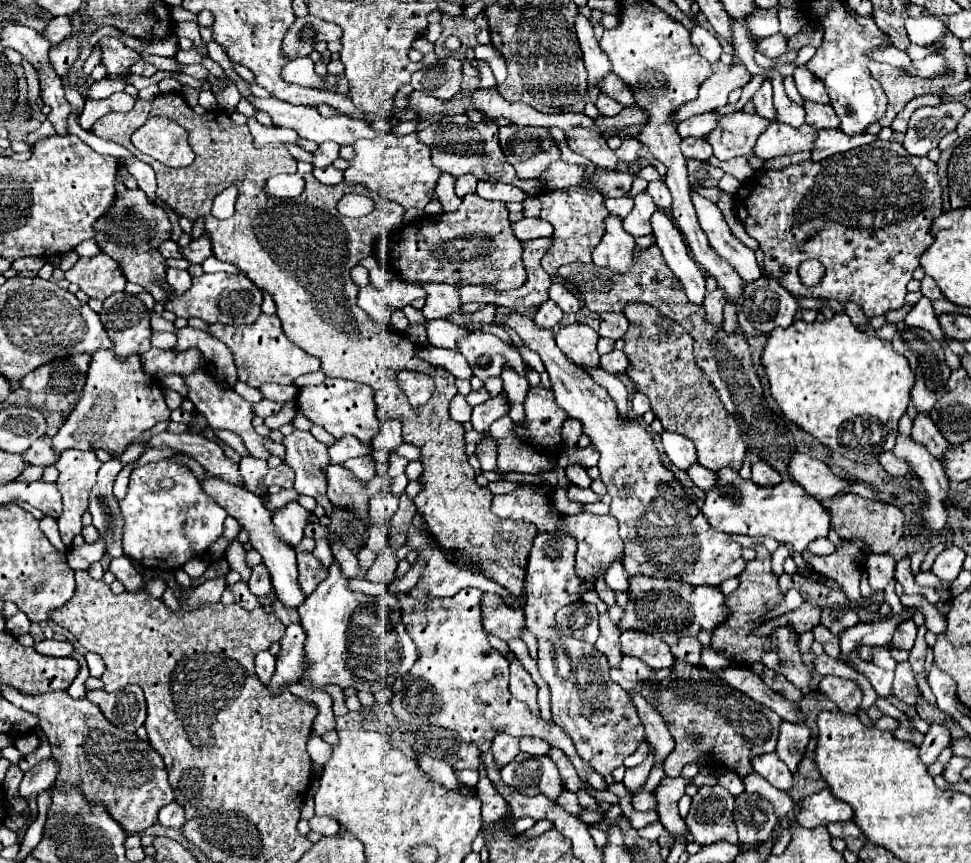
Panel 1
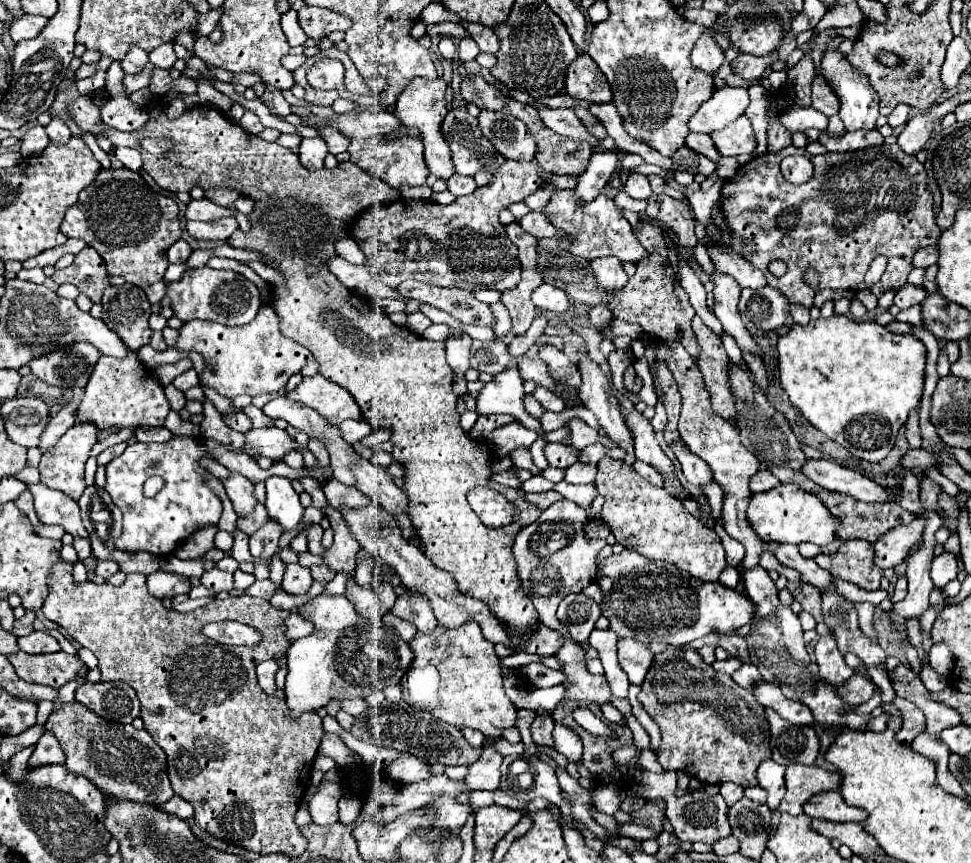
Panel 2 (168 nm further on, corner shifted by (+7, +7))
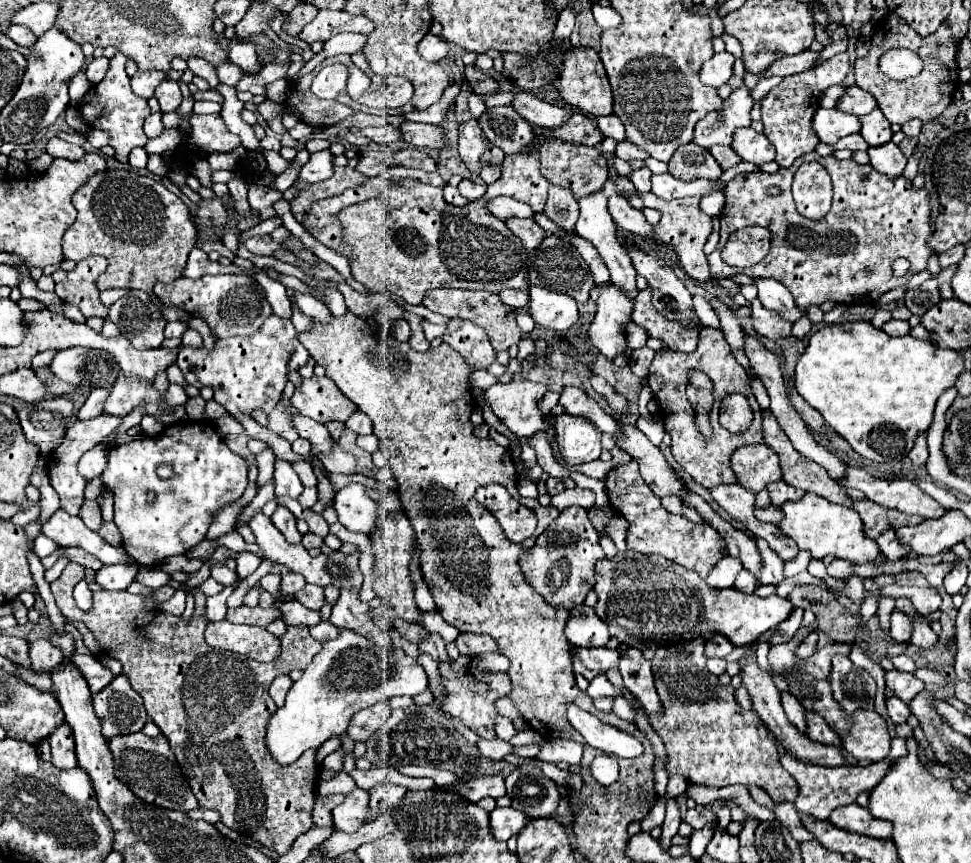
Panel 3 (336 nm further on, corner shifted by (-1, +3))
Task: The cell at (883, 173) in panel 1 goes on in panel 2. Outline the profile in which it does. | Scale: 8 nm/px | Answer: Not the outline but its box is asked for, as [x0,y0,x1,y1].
[720,143,942,309]

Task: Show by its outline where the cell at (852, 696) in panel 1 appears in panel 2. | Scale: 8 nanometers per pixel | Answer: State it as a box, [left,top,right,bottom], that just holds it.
[836,675,882,705]

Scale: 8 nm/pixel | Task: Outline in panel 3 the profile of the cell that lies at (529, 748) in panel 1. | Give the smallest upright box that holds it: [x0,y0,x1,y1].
[496,717,518,741]

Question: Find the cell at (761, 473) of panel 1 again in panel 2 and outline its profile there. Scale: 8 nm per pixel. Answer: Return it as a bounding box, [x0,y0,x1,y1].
[750,469,780,493]

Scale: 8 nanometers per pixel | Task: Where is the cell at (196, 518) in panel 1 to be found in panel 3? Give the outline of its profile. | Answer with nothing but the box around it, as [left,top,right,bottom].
[102,423,248,565]

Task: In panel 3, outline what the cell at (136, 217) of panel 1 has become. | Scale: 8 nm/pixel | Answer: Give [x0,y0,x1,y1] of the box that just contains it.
[62,169,198,293]

